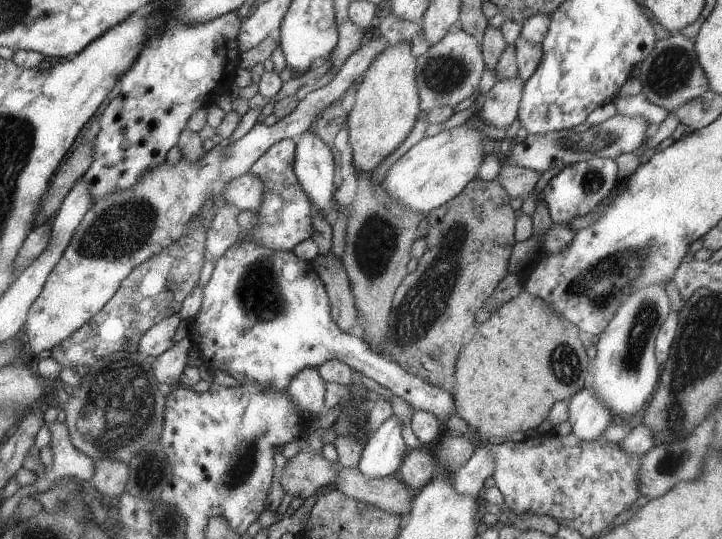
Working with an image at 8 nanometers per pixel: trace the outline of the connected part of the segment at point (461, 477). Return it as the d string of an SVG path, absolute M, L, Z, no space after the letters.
M482 445L453 472L453 490L475 496L483 489L483 480L493 472L493 456Z

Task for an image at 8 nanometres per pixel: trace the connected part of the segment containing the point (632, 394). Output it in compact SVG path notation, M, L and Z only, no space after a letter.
M657 284L633 290L633 294L613 314L604 332L598 334L596 353L592 358L591 382L587 385L593 394L597 394L599 402L607 406L613 421L625 421L633 416L656 388L655 382L660 374L655 342L661 324L671 312L669 306L664 288Z

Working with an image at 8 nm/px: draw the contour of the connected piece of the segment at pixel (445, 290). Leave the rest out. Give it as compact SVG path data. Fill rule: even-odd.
M473 178L459 194L425 214L429 232L425 232L424 236L426 247L418 258L415 270L408 272L393 293L385 346L379 353L397 364L403 372L416 376L429 386L443 390L445 378L453 376L453 362L463 346L461 336L473 327L475 310L491 295L497 282L503 278L505 268L508 268L511 246L515 244L515 212L511 210L510 199L508 192L496 180Z

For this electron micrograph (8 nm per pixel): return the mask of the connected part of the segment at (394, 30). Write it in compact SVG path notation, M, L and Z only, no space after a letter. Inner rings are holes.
M388 13L385 18L380 18L380 24L376 32L387 41L387 46L393 46L397 42L410 43L410 53L417 58L425 52L429 46L421 38L420 25L418 23L399 20L393 14Z

